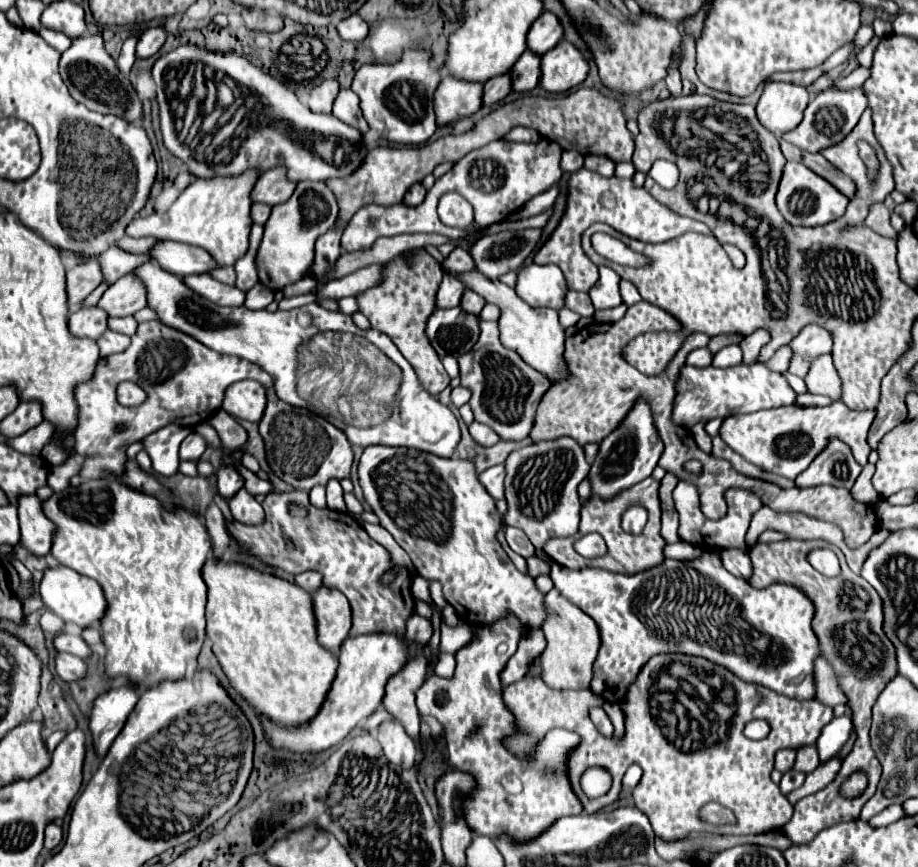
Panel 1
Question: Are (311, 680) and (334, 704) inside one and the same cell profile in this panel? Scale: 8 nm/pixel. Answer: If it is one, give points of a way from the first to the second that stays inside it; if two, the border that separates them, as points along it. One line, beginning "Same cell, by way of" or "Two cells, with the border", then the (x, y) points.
Two cells, with the border (277, 723), (285, 727), (296, 727), (304, 722), (311, 721), (324, 703), (327, 691), (336, 677), (338, 667), (337, 656)

